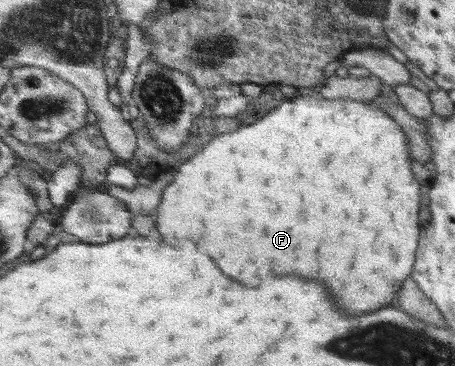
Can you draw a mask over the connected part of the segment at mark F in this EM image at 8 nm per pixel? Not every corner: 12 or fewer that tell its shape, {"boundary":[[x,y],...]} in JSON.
{"boundary":[[375,106],[211,138],[155,227],[346,314],[414,270],[420,182]]}

